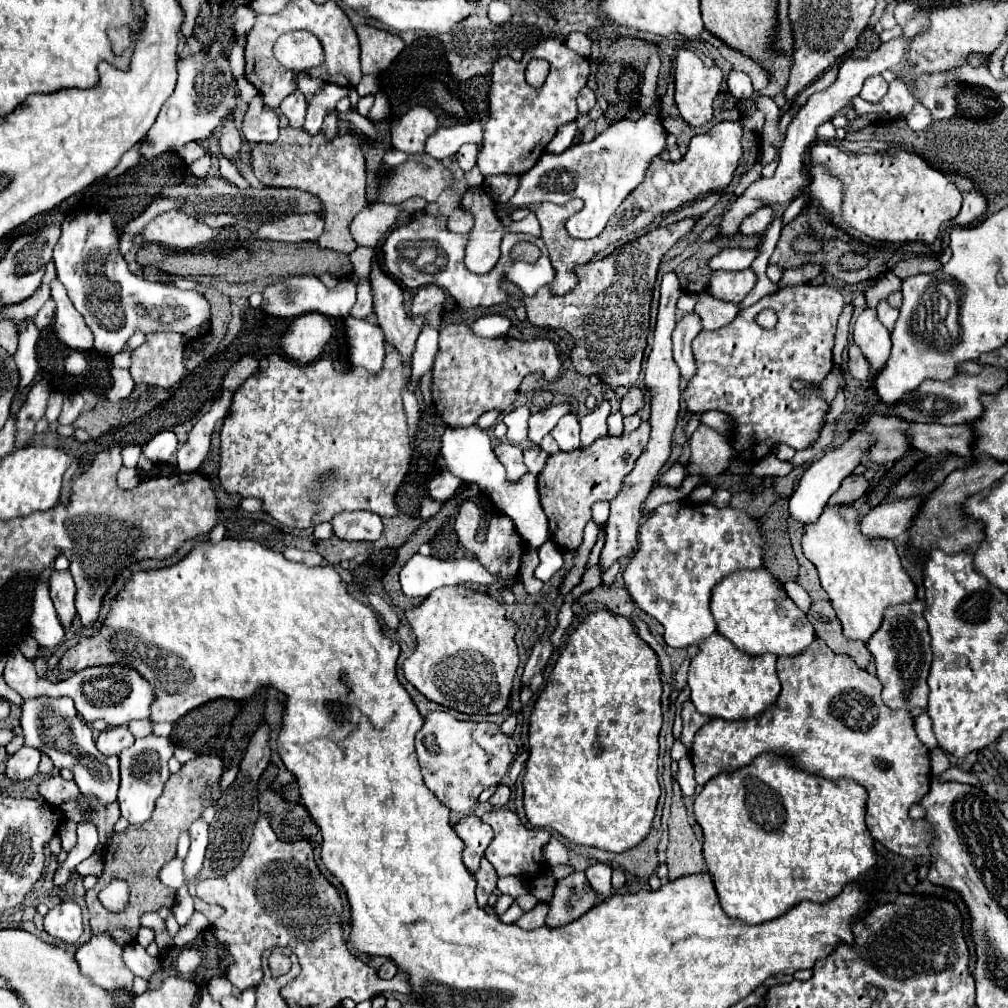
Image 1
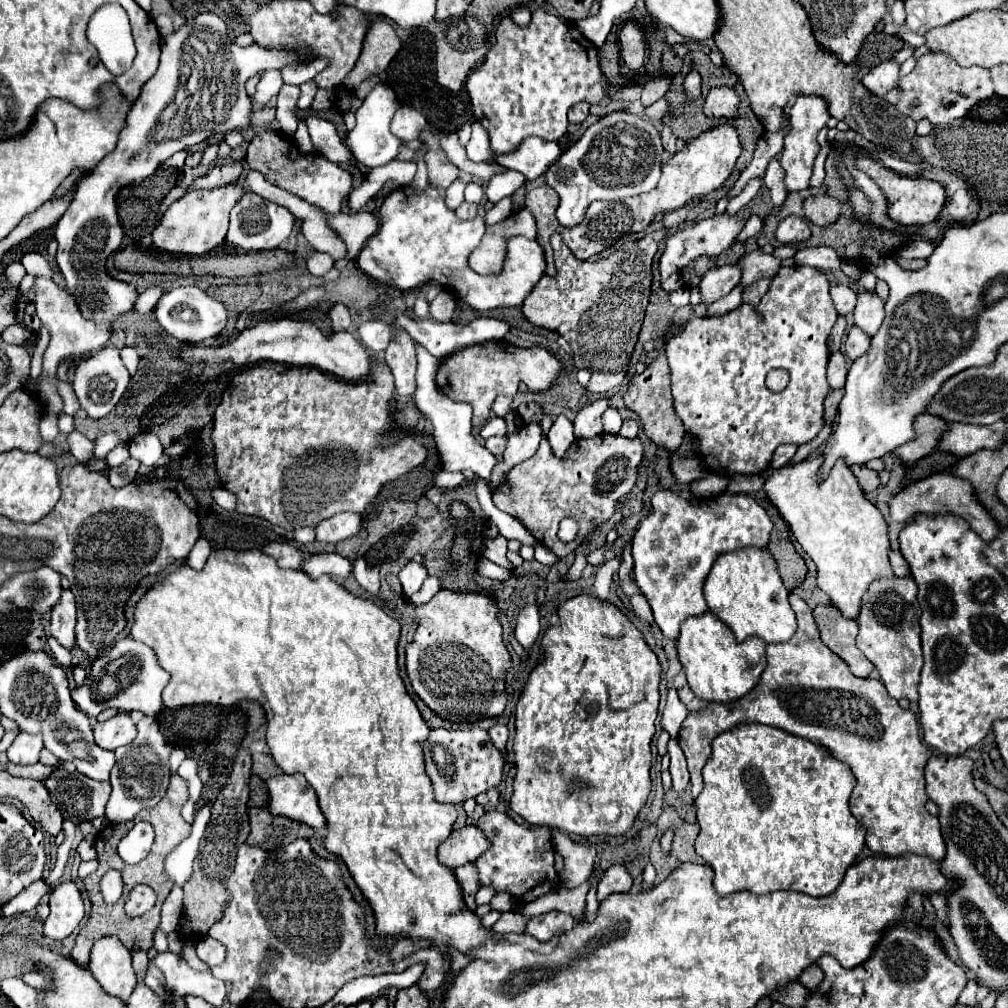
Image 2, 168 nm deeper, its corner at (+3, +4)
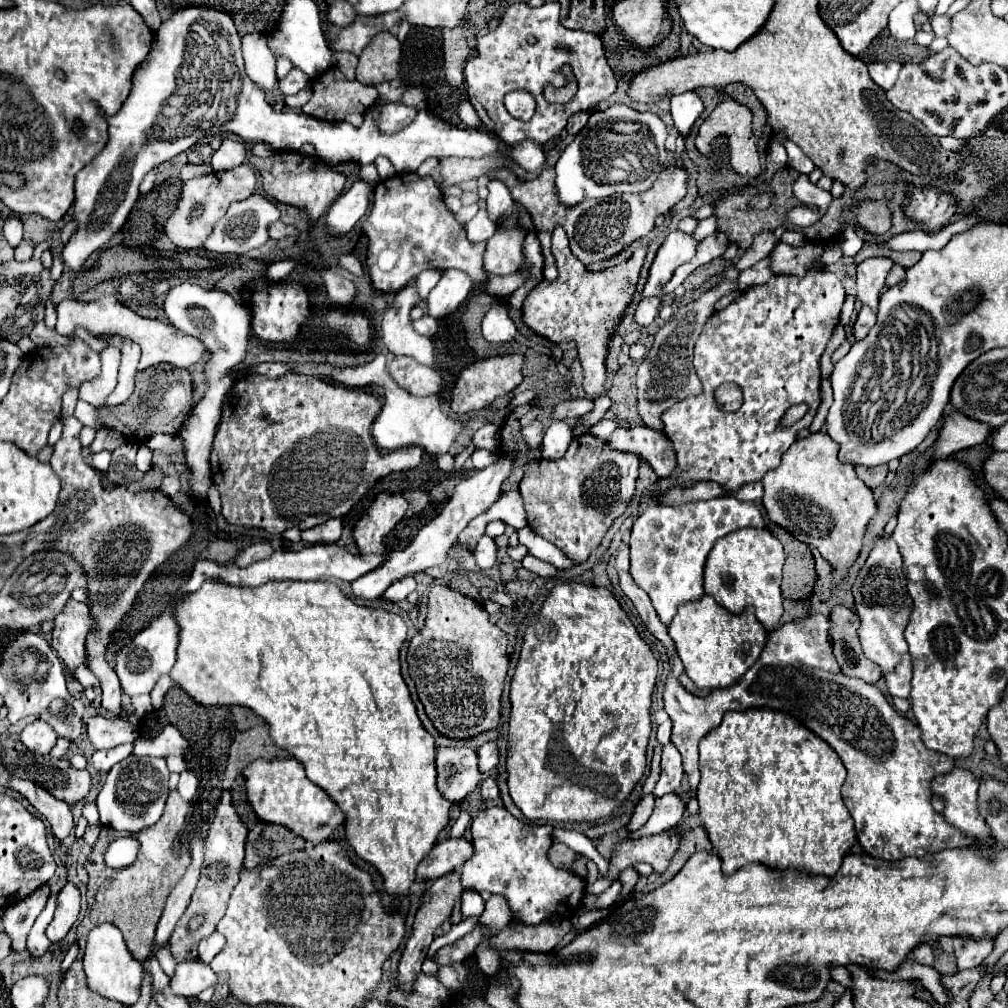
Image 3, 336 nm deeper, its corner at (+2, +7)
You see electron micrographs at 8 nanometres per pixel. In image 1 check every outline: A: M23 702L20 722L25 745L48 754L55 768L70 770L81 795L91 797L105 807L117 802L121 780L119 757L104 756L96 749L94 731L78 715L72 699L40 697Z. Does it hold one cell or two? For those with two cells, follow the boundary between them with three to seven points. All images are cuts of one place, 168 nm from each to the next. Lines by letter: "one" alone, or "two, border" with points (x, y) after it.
A: one

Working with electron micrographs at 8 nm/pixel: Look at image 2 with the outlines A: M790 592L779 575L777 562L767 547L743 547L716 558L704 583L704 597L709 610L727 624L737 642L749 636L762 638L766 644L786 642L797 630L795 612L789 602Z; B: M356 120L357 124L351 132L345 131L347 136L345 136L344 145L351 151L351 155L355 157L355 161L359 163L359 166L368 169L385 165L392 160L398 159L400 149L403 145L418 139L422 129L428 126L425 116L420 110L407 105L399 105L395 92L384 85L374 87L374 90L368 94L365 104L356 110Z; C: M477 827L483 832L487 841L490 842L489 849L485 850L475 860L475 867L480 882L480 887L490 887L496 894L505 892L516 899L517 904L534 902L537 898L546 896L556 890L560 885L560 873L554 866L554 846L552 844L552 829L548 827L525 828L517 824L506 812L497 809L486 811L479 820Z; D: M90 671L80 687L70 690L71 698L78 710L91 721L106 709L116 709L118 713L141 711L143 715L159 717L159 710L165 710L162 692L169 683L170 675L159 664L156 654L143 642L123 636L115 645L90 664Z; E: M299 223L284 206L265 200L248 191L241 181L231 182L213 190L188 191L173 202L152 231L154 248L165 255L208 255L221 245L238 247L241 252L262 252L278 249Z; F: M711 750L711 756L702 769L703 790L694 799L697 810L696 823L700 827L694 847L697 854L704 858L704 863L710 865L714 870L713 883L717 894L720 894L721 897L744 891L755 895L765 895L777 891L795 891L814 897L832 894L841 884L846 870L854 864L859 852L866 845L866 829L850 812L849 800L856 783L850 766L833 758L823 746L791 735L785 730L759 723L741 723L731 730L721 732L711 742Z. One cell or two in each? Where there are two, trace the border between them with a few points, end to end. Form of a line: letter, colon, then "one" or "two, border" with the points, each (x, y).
A: one
B: two, border (399, 105), (393, 112), (389, 128), (404, 143)
C: one
D: one
E: two, border (247, 191), (229, 212), (229, 221), (223, 244)
F: one

